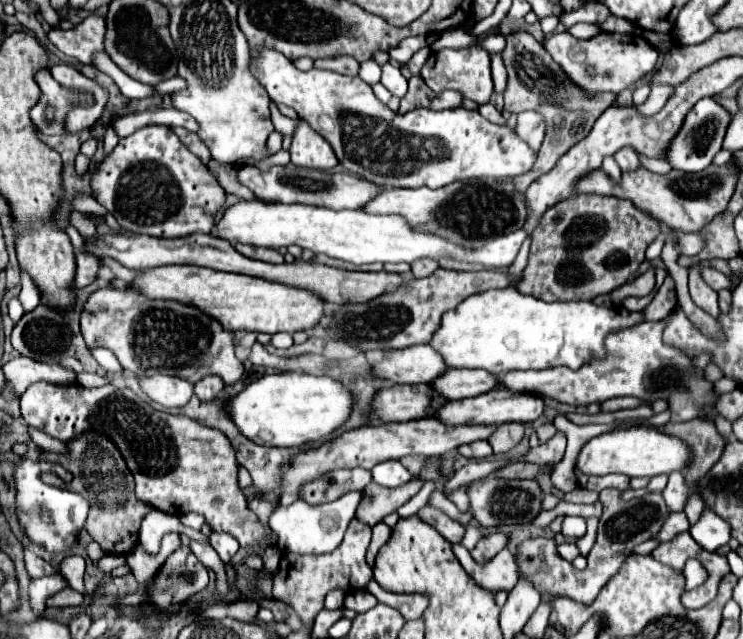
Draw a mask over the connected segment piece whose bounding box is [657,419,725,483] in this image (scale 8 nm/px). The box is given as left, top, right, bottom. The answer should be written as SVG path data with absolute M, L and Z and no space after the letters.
M693 419L687 423L667 423L657 427L659 431L667 431L667 435L675 435L683 439L687 447L691 447L691 467L687 467L687 479L695 479L699 483L699 475L705 475L721 457L725 443L721 443L721 435L711 421Z

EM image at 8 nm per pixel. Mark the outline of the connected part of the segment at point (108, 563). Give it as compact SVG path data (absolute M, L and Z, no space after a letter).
M103 555L101 559L97 559L97 561L93 561L93 565L99 569L99 571L103 571L103 573L111 573L115 567L119 567L119 565L123 565L125 563L125 557L123 555Z

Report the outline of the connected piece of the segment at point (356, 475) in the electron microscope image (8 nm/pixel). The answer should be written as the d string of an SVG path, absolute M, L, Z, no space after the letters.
M355 467L355 469L335 469L323 475L321 479L307 483L301 489L301 499L307 503L329 503L339 499L341 495L367 487L371 481L371 473L367 469Z

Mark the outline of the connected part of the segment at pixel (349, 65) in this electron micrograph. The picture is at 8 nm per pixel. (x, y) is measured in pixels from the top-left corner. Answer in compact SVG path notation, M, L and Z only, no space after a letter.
M349 55L317 59L317 61L315 61L315 67L319 67L319 69L329 69L329 71L343 73L343 75L357 75L357 71L359 71L359 63L357 63L355 59L351 59Z

